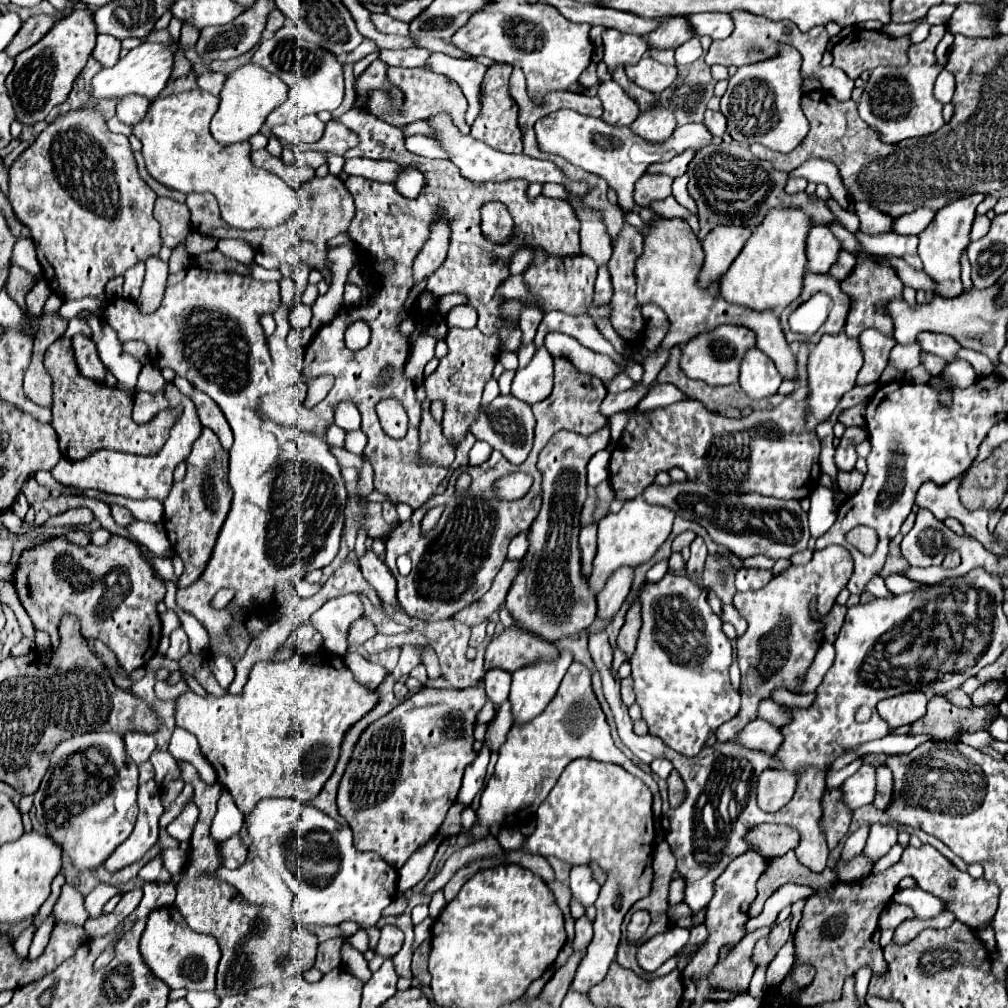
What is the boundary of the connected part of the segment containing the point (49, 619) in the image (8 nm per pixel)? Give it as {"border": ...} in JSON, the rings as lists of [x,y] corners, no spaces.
{"border":[[[112,535],[112,539],[102,545],[88,545],[80,547],[64,537],[54,537],[50,543],[36,545],[32,549],[24,549],[14,571],[14,587],[18,593],[20,603],[24,605],[26,613],[32,617],[36,629],[46,631],[52,637],[52,649],[60,645],[58,623],[64,615],[74,615],[80,621],[82,635],[86,639],[100,639],[108,645],[108,649],[116,655],[118,665],[132,673],[138,667],[144,667],[158,649],[160,641],[160,617],[156,611],[156,603],[164,597],[166,587],[164,581],[156,575],[152,565],[144,559],[140,545],[120,535]]]}

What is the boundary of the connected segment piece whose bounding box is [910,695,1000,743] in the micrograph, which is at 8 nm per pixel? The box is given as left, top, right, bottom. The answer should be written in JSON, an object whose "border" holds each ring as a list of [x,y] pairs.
{"border":[[[934,695],[928,701],[928,711],[922,719],[910,725],[910,735],[926,733],[940,743],[958,743],[956,737],[964,731],[976,733],[988,729],[1000,717],[998,705],[972,705],[970,709],[956,707],[944,695]]]}

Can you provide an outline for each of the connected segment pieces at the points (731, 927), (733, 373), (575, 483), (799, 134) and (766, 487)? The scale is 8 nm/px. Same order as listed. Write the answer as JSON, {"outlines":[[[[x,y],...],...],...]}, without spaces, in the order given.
{"outlines":[[[[746,851],[744,855],[738,855],[724,869],[720,879],[716,879],[714,897],[708,903],[708,911],[706,911],[706,925],[710,929],[710,935],[708,935],[706,943],[696,951],[692,961],[686,965],[684,979],[698,979],[698,977],[710,975],[710,971],[714,969],[714,965],[718,961],[720,947],[722,945],[736,945],[744,937],[744,923],[748,921],[746,911],[756,897],[756,881],[764,869],[766,869],[766,859],[762,855],[758,855],[756,851]]],[[[720,325],[708,333],[696,335],[696,339],[690,339],[682,347],[682,359],[680,367],[682,371],[692,379],[702,379],[708,385],[730,385],[738,381],[740,363],[750,347],[756,345],[756,333],[748,327],[732,327],[732,325]]],[[[606,423],[600,431],[592,435],[580,435],[572,431],[558,431],[548,445],[540,451],[538,457],[538,469],[542,473],[542,507],[538,517],[534,519],[530,531],[528,531],[528,553],[522,559],[522,567],[516,573],[516,579],[512,581],[512,587],[506,595],[506,609],[514,617],[514,625],[530,631],[532,635],[538,635],[544,641],[556,643],[560,639],[572,637],[584,629],[588,629],[596,619],[596,599],[594,593],[586,585],[586,577],[582,573],[580,563],[580,547],[578,547],[578,533],[580,533],[580,511],[586,501],[586,465],[590,457],[606,449],[610,445],[610,423]]],[[[780,45],[774,59],[738,67],[720,103],[720,111],[728,119],[728,133],[734,141],[762,143],[768,149],[788,153],[806,137],[808,121],[800,109],[800,65],[800,53],[790,45]]],[[[684,399],[650,413],[632,413],[622,439],[616,443],[610,459],[610,483],[620,499],[638,497],[656,477],[658,471],[672,467],[684,469],[688,481],[716,487],[724,493],[760,493],[778,499],[804,499],[818,485],[820,477],[820,439],[814,431],[804,429],[804,401],[784,399],[770,411],[754,411],[740,419],[728,419],[720,413],[708,411],[698,399]]]]}

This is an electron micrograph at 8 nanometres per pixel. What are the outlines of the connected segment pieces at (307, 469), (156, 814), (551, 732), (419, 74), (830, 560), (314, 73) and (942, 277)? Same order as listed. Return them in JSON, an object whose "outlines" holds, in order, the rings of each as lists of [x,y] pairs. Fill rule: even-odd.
{"outlines":[[[[190,267],[186,271],[186,277],[178,285],[166,289],[162,305],[154,313],[140,313],[138,305],[124,297],[108,301],[102,311],[104,323],[118,333],[120,343],[126,343],[130,339],[142,339],[150,349],[150,361],[158,369],[170,367],[180,377],[188,373],[186,379],[196,389],[208,393],[218,403],[218,407],[222,409],[234,431],[234,445],[230,449],[230,471],[228,471],[228,483],[234,493],[230,513],[220,529],[214,551],[200,579],[196,579],[190,587],[186,589],[178,587],[176,591],[178,609],[194,615],[204,625],[210,639],[218,643],[232,641],[228,629],[238,627],[246,621],[252,601],[258,602],[253,603],[254,606],[264,606],[272,603],[280,594],[296,597],[294,581],[304,577],[308,571],[326,567],[338,555],[344,531],[344,509],[348,495],[338,461],[330,453],[328,443],[312,433],[298,431],[296,427],[278,425],[270,421],[266,415],[260,417],[258,411],[260,397],[270,389],[268,367],[272,365],[266,337],[260,325],[260,315],[274,313],[278,307],[280,307],[280,283],[276,281],[262,283],[232,271],[216,273],[208,269]],[[222,587],[236,591],[232,599],[232,603],[238,607],[236,613],[226,607],[214,609],[210,605],[212,597]]],[[[148,781],[138,787],[138,821],[130,837],[104,861],[108,871],[120,871],[126,865],[140,861],[158,843],[158,821],[164,813],[160,803],[160,787]]],[[[574,661],[550,705],[530,723],[514,725],[506,737],[506,743],[500,747],[500,757],[496,771],[486,783],[476,811],[476,823],[466,831],[468,839],[480,841],[490,835],[492,825],[510,823],[516,819],[532,817],[540,803],[548,797],[550,789],[558,781],[564,767],[578,757],[590,757],[596,761],[616,761],[614,741],[610,737],[610,727],[600,709],[596,695],[592,693],[590,671]]],[[[388,67],[388,79],[392,79],[394,85],[398,85],[404,95],[406,101],[402,105],[404,111],[388,111],[386,105],[386,97],[380,91],[374,91],[370,95],[370,103],[368,103],[368,111],[376,117],[380,117],[382,121],[402,127],[406,123],[414,122],[417,120],[426,120],[428,117],[439,113],[439,111],[448,111],[454,119],[454,125],[460,129],[460,132],[467,135],[470,133],[470,126],[466,123],[465,114],[468,108],[468,103],[460,85],[450,81],[446,75],[434,73],[428,67],[414,67],[414,69],[404,69],[404,67]]],[[[830,545],[822,551],[814,551],[814,557],[808,565],[792,565],[788,571],[772,577],[766,587],[734,595],[734,607],[748,623],[748,631],[738,637],[736,645],[742,671],[742,705],[732,721],[718,727],[718,741],[732,741],[748,721],[754,721],[758,701],[770,697],[770,691],[774,687],[786,687],[790,691],[796,691],[800,677],[810,667],[822,641],[824,623],[822,619],[814,619],[810,615],[810,601],[816,601],[816,611],[820,617],[824,617],[832,609],[838,593],[846,587],[852,575],[852,567],[854,563],[850,551],[840,545]],[[760,671],[772,673],[766,677]]],[[[286,27],[278,29],[274,37],[262,41],[250,63],[256,63],[264,67],[266,71],[276,73],[290,87],[288,99],[268,115],[266,119],[268,127],[274,127],[280,123],[294,123],[302,115],[318,113],[324,109],[334,111],[340,107],[344,99],[344,67],[338,61],[338,57],[332,55],[330,51],[316,47],[314,43],[286,35]]],[[[974,193],[942,207],[940,211],[936,211],[932,223],[918,235],[920,237],[918,255],[924,261],[924,271],[934,281],[938,281],[938,289],[942,297],[956,297],[964,291],[960,281],[960,253],[970,243],[970,227],[976,215],[976,207],[982,199],[984,199],[982,193]]]]}

